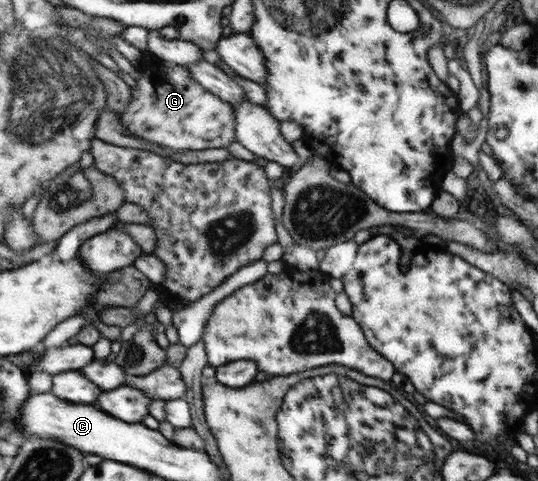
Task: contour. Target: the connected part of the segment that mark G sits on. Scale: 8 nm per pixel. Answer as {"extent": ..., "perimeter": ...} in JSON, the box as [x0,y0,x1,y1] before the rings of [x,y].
{"extent":[119,52,237,149],"perimeter":[[[144,52],[136,67],[140,77],[131,91],[130,105],[119,117],[120,124],[132,135],[170,149],[220,149],[236,140],[237,124],[229,102],[202,87],[186,66],[165,62],[154,55],[155,60],[150,60],[146,55],[152,54]]]}

